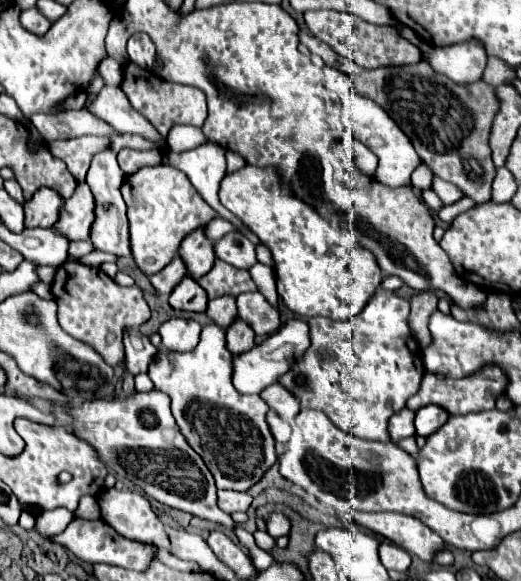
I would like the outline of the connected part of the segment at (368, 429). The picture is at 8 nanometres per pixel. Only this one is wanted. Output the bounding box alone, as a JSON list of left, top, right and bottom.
[278,288,426,442]

